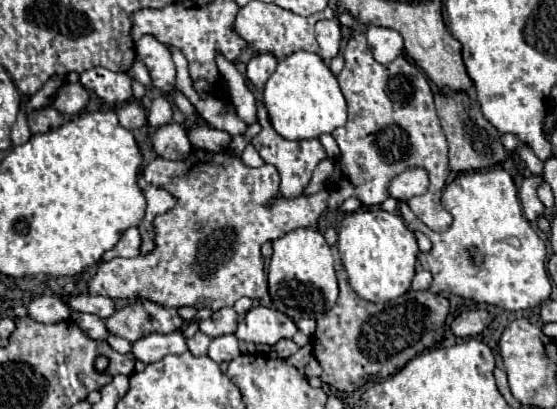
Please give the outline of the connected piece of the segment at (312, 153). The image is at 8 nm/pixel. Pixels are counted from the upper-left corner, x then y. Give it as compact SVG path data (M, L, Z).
M257 102L257 122L261 124L261 132L255 136L255 140L251 144L255 146L255 150L267 164L273 164L279 170L279 176L281 176L279 196L281 198L297 198L309 184L315 166L325 158L325 150L323 150L321 142L317 138L305 140L305 142L289 142L287 138L281 138L273 130L273 124L269 122L269 114L267 114L263 102Z

